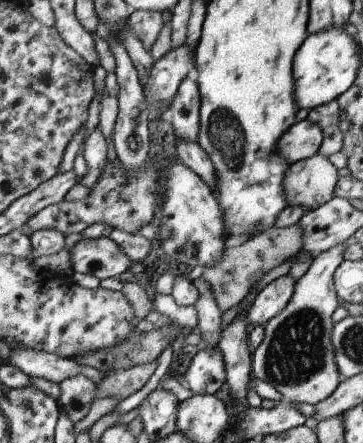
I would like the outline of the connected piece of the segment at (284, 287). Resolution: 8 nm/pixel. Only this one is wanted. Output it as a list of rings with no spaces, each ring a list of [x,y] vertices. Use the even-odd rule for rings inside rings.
[[[290,275],[282,276],[258,292],[254,302],[248,306],[248,312],[244,314],[251,328],[257,325],[264,326],[270,318],[277,316],[286,308],[294,293],[296,282]]]

